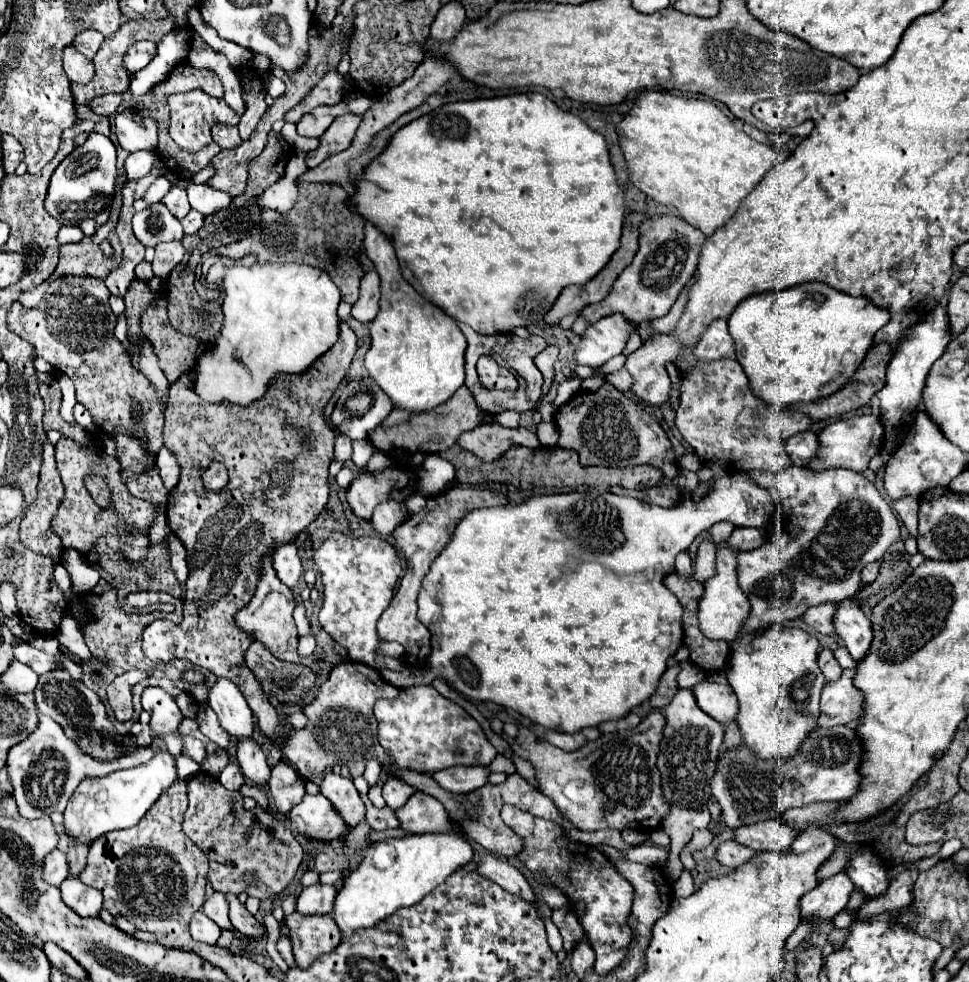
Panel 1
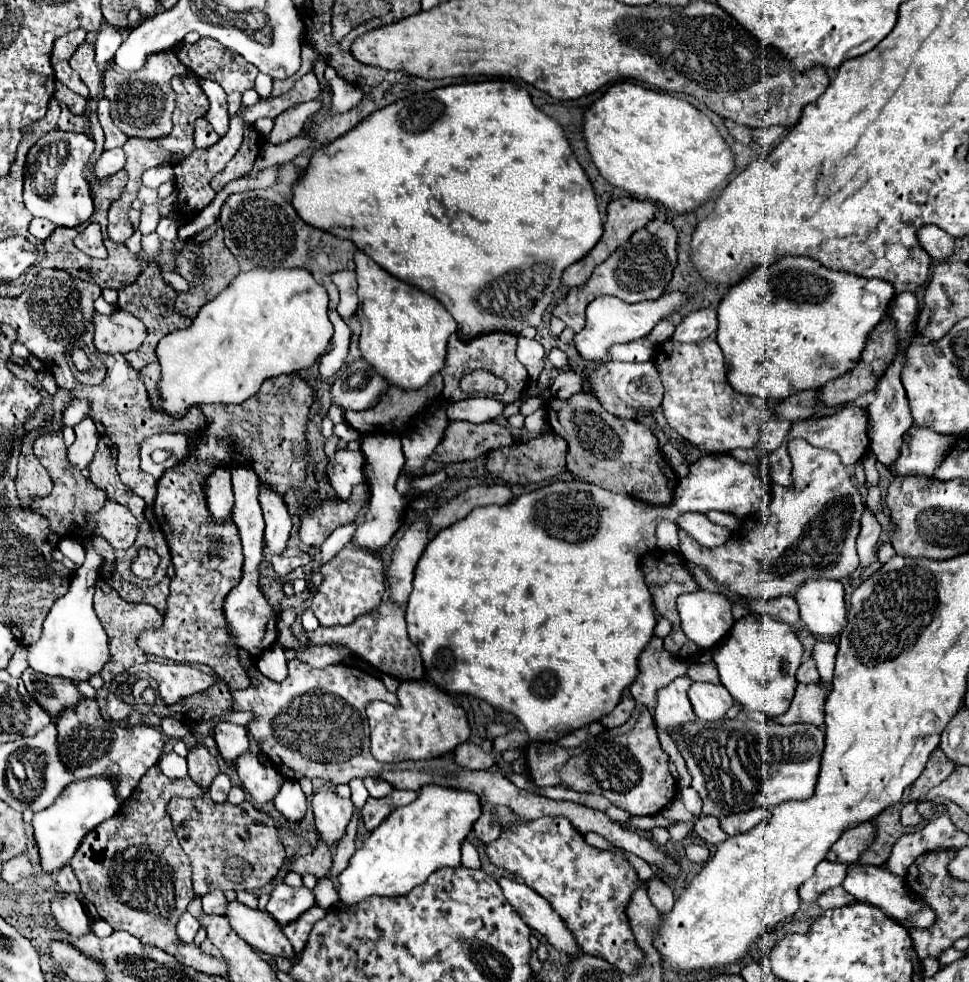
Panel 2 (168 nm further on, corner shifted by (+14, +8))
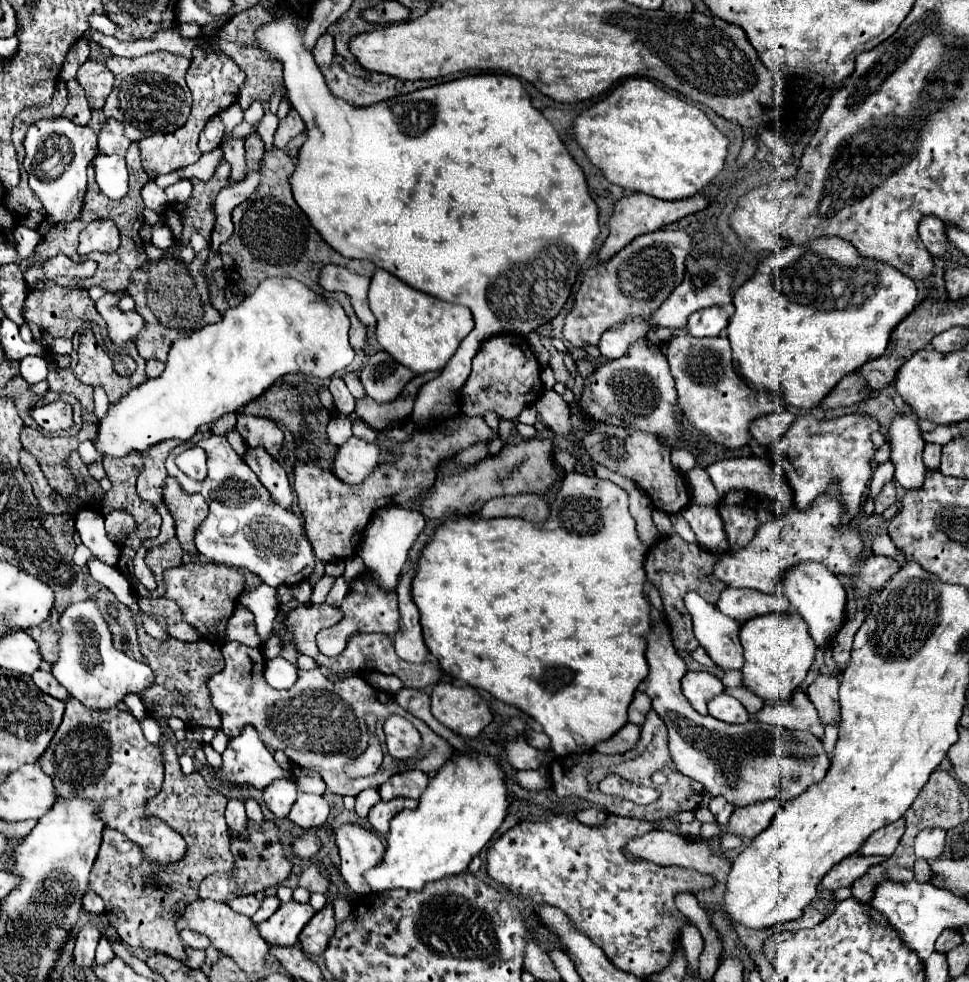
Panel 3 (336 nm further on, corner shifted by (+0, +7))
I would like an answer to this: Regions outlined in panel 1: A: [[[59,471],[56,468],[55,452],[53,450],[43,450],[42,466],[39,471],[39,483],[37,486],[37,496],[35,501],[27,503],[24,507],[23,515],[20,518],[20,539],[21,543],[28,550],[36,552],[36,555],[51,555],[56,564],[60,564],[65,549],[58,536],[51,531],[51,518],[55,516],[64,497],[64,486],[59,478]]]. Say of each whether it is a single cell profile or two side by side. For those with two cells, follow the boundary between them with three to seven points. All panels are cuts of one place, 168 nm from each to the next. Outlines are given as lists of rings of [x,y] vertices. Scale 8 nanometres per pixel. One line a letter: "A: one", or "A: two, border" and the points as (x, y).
A: one

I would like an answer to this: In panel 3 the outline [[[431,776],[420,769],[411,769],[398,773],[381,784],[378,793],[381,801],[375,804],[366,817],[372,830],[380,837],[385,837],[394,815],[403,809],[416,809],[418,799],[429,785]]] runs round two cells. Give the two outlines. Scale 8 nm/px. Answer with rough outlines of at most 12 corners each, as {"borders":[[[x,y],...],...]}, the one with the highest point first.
{"borders":[[[420,769],[387,779],[378,788],[382,801],[416,800],[431,776]],[[411,798],[379,801],[366,817],[372,830],[385,837],[394,815],[403,809],[416,809]]]}

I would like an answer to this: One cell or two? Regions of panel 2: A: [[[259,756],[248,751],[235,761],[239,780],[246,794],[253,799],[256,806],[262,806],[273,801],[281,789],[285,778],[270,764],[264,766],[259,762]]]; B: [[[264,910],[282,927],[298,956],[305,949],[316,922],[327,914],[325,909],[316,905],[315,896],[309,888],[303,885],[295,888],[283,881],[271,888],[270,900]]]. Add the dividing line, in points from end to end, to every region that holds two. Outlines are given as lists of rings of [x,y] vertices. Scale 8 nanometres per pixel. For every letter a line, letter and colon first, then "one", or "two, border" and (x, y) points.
A: one
B: two, border (315, 905), (312, 905), (299, 916), (281, 926)

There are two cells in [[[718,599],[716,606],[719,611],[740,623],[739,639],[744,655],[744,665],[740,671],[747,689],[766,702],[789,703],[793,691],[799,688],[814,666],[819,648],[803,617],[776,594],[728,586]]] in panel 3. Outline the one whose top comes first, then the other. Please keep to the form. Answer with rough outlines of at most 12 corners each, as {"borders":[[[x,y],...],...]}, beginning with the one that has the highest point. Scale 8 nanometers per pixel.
{"borders":[[[727,587],[716,603],[740,624],[787,612],[782,596]],[[792,609],[740,624],[747,689],[789,703],[819,648]]]}

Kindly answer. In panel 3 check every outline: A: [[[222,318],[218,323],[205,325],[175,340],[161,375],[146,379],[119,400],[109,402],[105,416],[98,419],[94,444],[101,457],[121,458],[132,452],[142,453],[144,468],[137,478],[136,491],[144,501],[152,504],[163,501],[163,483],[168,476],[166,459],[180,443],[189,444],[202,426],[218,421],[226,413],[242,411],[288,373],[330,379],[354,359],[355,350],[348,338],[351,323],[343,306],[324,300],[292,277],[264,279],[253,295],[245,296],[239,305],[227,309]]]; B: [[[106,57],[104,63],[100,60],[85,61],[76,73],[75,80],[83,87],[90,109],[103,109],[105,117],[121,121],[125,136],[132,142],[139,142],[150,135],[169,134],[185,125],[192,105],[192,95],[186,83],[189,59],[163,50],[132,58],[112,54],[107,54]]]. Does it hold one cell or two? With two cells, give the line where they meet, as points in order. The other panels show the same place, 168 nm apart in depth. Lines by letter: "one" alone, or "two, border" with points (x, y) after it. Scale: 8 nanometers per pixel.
A: two, border (181, 442), (175, 439), (166, 439), (141, 452)
B: two, border (102, 63), (114, 76), (112, 88), (106, 96), (102, 108)

